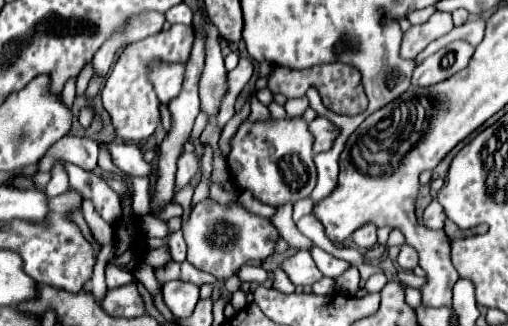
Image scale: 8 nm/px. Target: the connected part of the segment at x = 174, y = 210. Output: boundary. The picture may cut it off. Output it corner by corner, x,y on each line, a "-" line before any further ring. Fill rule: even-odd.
171,201
162,208
161,212
157,214
156,217
168,221
173,217
181,217
183,212
183,208
180,205
175,204
173,201

